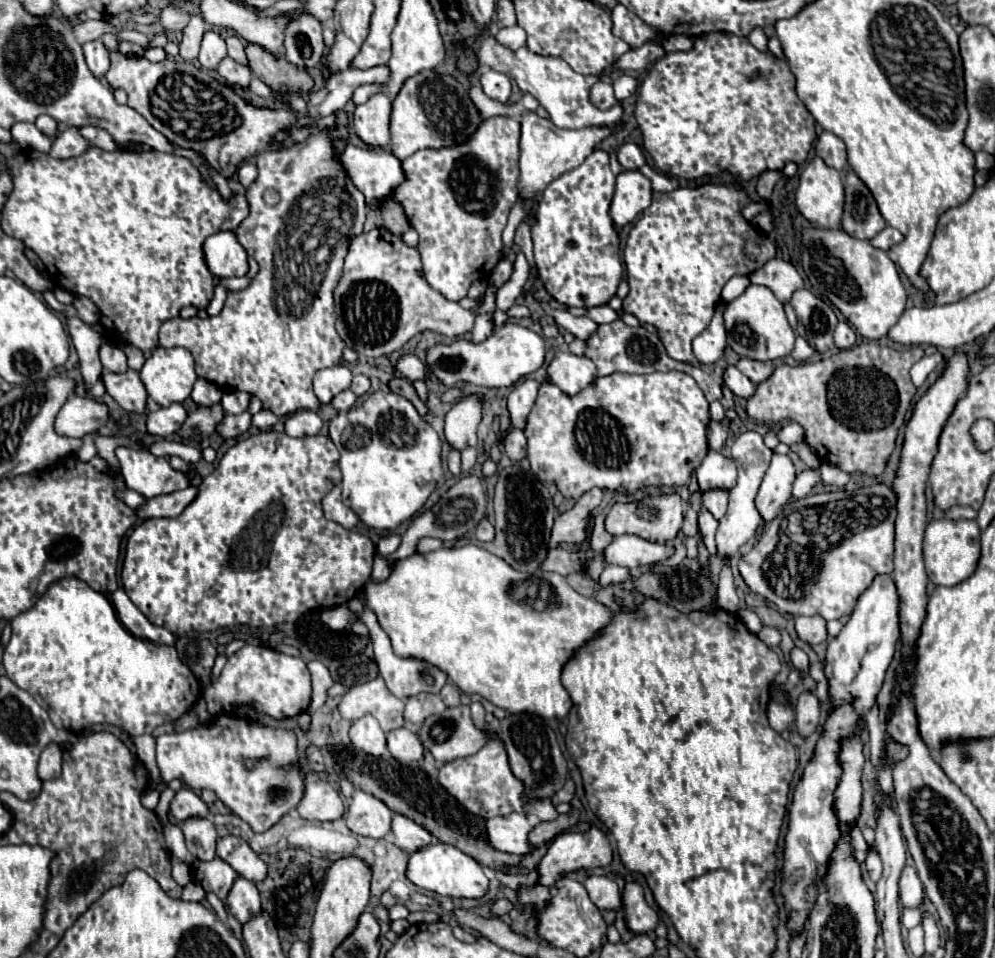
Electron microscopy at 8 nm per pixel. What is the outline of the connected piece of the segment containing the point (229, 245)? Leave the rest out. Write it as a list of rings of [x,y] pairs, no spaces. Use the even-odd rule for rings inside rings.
[[[217,232],[203,244],[205,262],[211,274],[221,278],[247,274],[247,252],[237,242],[233,232]]]

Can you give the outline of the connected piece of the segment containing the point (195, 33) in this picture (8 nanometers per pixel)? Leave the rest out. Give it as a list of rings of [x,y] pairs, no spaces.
[[[191,16],[189,24],[183,30],[183,38],[179,42],[179,50],[181,50],[183,60],[195,60],[197,58],[205,28],[207,28],[207,24],[201,16]]]

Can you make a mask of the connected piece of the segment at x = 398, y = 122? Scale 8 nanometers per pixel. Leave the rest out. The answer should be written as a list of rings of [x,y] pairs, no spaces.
[[[423,70],[405,80],[392,102],[390,147],[393,148],[393,156],[403,160],[421,148],[461,144],[477,130],[481,120],[483,118],[477,114],[471,98],[455,78],[443,76],[435,70]]]

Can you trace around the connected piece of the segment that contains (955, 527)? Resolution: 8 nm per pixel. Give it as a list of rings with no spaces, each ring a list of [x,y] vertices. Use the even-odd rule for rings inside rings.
[[[931,520],[923,540],[923,560],[935,586],[955,586],[969,578],[979,560],[979,524],[975,520]]]

